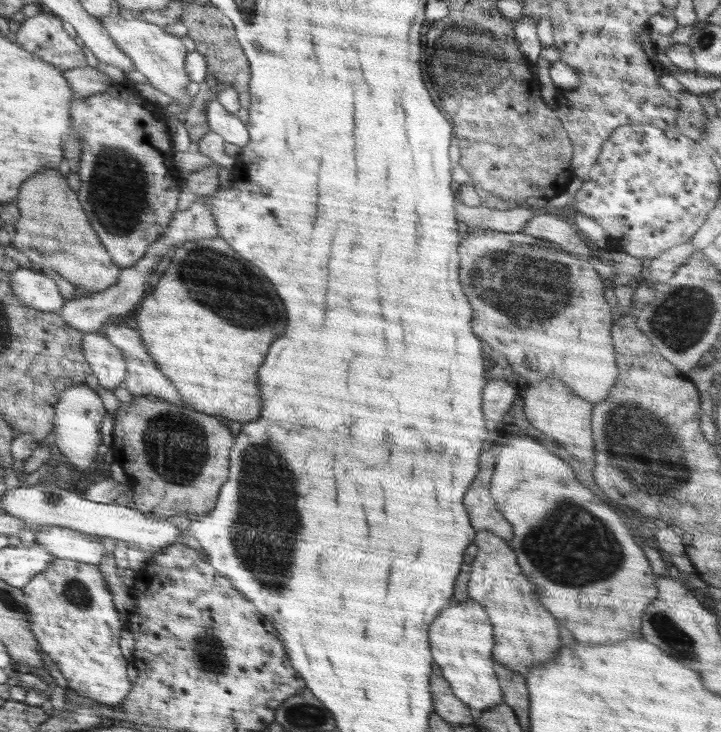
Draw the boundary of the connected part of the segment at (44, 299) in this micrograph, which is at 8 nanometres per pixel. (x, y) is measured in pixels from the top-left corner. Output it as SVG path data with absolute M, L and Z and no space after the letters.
M19 267L17 270L10 273L10 288L18 297L18 300L23 302L26 306L44 312L58 312L59 308L62 308L62 305L67 301L58 291L58 286L54 282L54 279L52 279L52 276L44 274L42 270Z

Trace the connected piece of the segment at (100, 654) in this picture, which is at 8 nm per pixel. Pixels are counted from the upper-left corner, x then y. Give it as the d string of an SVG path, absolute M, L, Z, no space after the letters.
M58 558L44 572L36 574L22 588L27 606L30 630L42 651L54 661L66 679L68 688L82 696L92 698L104 705L114 707L123 702L131 691L126 673L126 660L120 651L120 632L124 629L120 622L120 611L115 607L113 596L104 575L98 566L76 560Z

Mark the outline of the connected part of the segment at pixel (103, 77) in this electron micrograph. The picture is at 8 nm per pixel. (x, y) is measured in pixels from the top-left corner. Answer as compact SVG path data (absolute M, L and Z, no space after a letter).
M90 66L62 71L62 76L68 81L68 85L74 93L74 99L102 94L114 85L108 75L102 73L100 69Z

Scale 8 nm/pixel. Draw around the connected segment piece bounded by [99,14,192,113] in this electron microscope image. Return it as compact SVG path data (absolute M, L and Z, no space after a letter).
M112 14L106 18L100 18L99 22L112 37L116 46L132 61L135 70L146 76L156 90L172 97L174 103L180 104L183 108L182 113L186 113L192 99L186 95L185 89L191 81L185 73L184 63L188 51L186 51L181 37L172 36L172 34L164 32L162 27L158 27L155 23L145 22L142 18L132 19L124 15Z

